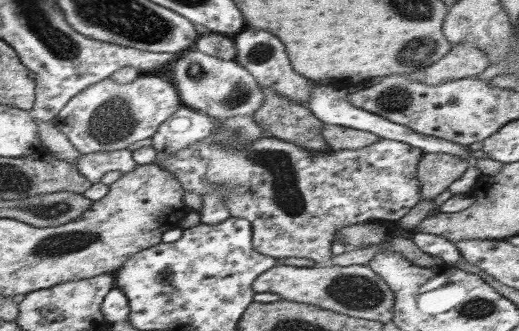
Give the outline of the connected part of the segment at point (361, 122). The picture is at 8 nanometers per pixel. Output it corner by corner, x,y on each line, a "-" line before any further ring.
315,85
309,94
309,110
311,114
318,117
323,124
335,124
335,126
345,126
345,128
355,128
355,130
365,130
370,132
380,139
403,141
405,144
410,144
415,148
422,149
422,152
444,152
445,154
452,154
462,158
468,167
477,167
476,158
473,158
469,153
470,150
464,145
458,145
443,139
435,138
434,136
425,136
424,134
415,132
406,126
391,122
378,114
373,114
371,111
366,111
361,108
349,104
347,100
347,92
345,89
337,89
332,85

